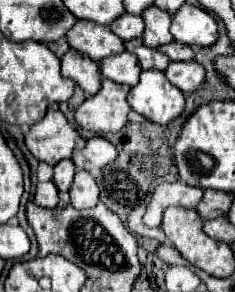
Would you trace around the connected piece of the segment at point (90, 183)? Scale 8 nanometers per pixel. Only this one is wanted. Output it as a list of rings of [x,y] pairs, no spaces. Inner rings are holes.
[[[79,170],[75,174],[75,180],[71,184],[71,204],[77,210],[85,210],[85,208],[93,208],[99,202],[99,188],[93,180],[93,176],[85,170]]]

